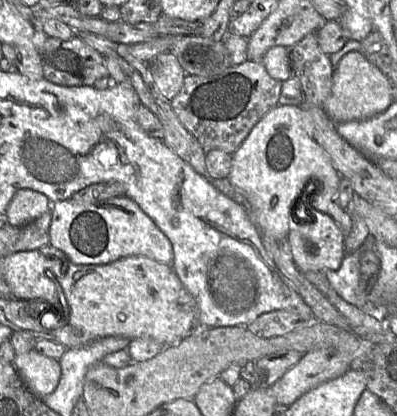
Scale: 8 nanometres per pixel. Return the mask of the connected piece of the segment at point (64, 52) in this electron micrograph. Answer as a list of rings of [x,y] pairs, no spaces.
[[[77,35],[68,40],[48,37],[39,50],[39,54],[43,67],[43,79],[57,85],[67,87],[93,86],[97,80],[109,76],[105,56]]]

